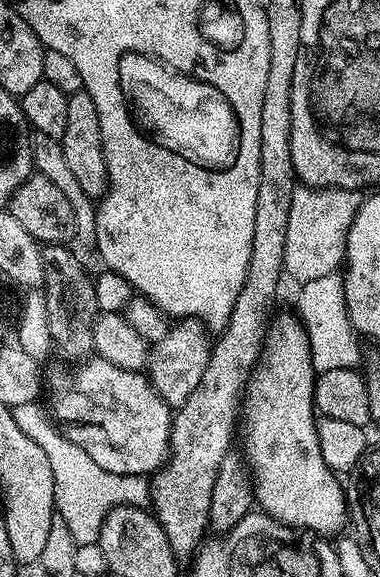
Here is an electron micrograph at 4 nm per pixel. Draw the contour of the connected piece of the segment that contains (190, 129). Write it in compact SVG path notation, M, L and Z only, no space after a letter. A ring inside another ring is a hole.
M129 46L129 50L117 54L117 94L121 94L121 110L129 118L129 130L149 150L173 154L173 158L181 158L185 166L193 166L201 174L229 174L241 162L245 126L241 126L241 114L233 106L233 98L217 82L209 82L209 78L201 78L193 70L173 66L157 50Z

